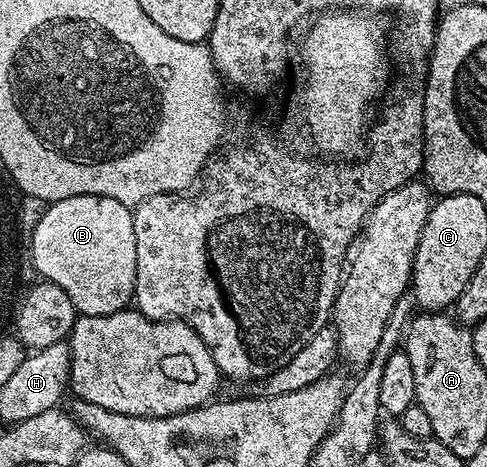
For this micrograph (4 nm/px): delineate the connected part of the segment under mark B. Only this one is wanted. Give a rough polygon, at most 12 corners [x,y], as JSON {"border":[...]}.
{"border":[[106,196],[51,203],[33,268],[77,315],[136,292],[132,210]]}

